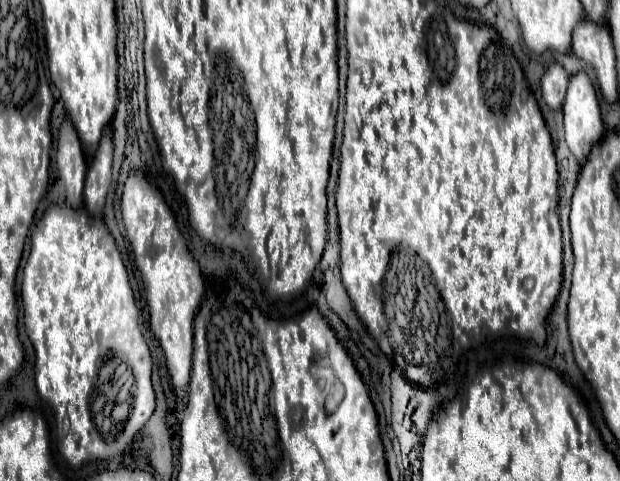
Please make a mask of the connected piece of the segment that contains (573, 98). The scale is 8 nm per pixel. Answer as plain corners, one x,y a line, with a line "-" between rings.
577,72
569,80
565,104
565,140
579,164
585,162
593,142
603,136
603,120
597,90
585,72

